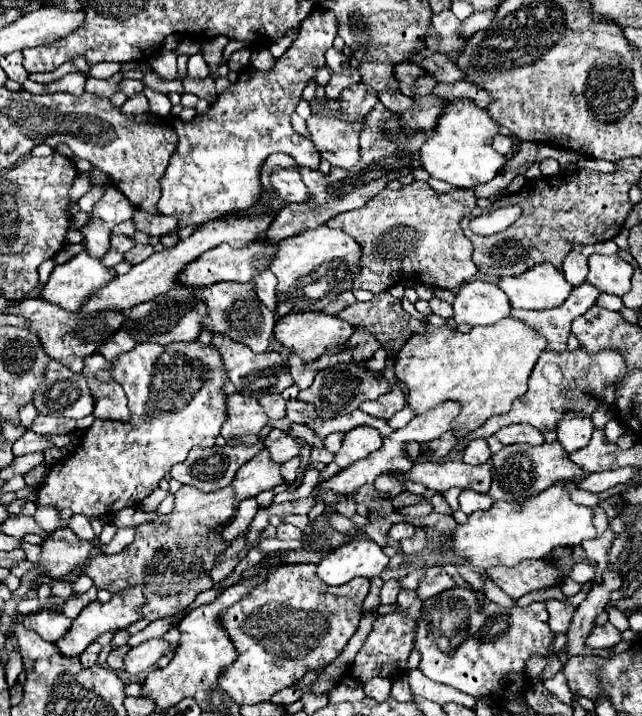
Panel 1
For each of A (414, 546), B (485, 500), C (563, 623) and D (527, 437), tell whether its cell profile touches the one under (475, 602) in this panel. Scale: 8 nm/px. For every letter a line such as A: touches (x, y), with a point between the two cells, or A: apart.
A: apart
B: apart
C: touches (547, 617)
D: apart

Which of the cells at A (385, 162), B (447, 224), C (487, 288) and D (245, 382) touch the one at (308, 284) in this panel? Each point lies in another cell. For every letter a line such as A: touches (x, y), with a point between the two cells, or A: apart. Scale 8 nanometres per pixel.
A: touches (303, 231)
B: touches (357, 242)
C: apart
D: apart

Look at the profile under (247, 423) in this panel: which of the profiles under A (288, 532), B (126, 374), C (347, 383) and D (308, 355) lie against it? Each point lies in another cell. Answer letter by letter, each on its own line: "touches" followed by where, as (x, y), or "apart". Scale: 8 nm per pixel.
A: apart
B: touches (227, 414)
C: apart
D: apart

